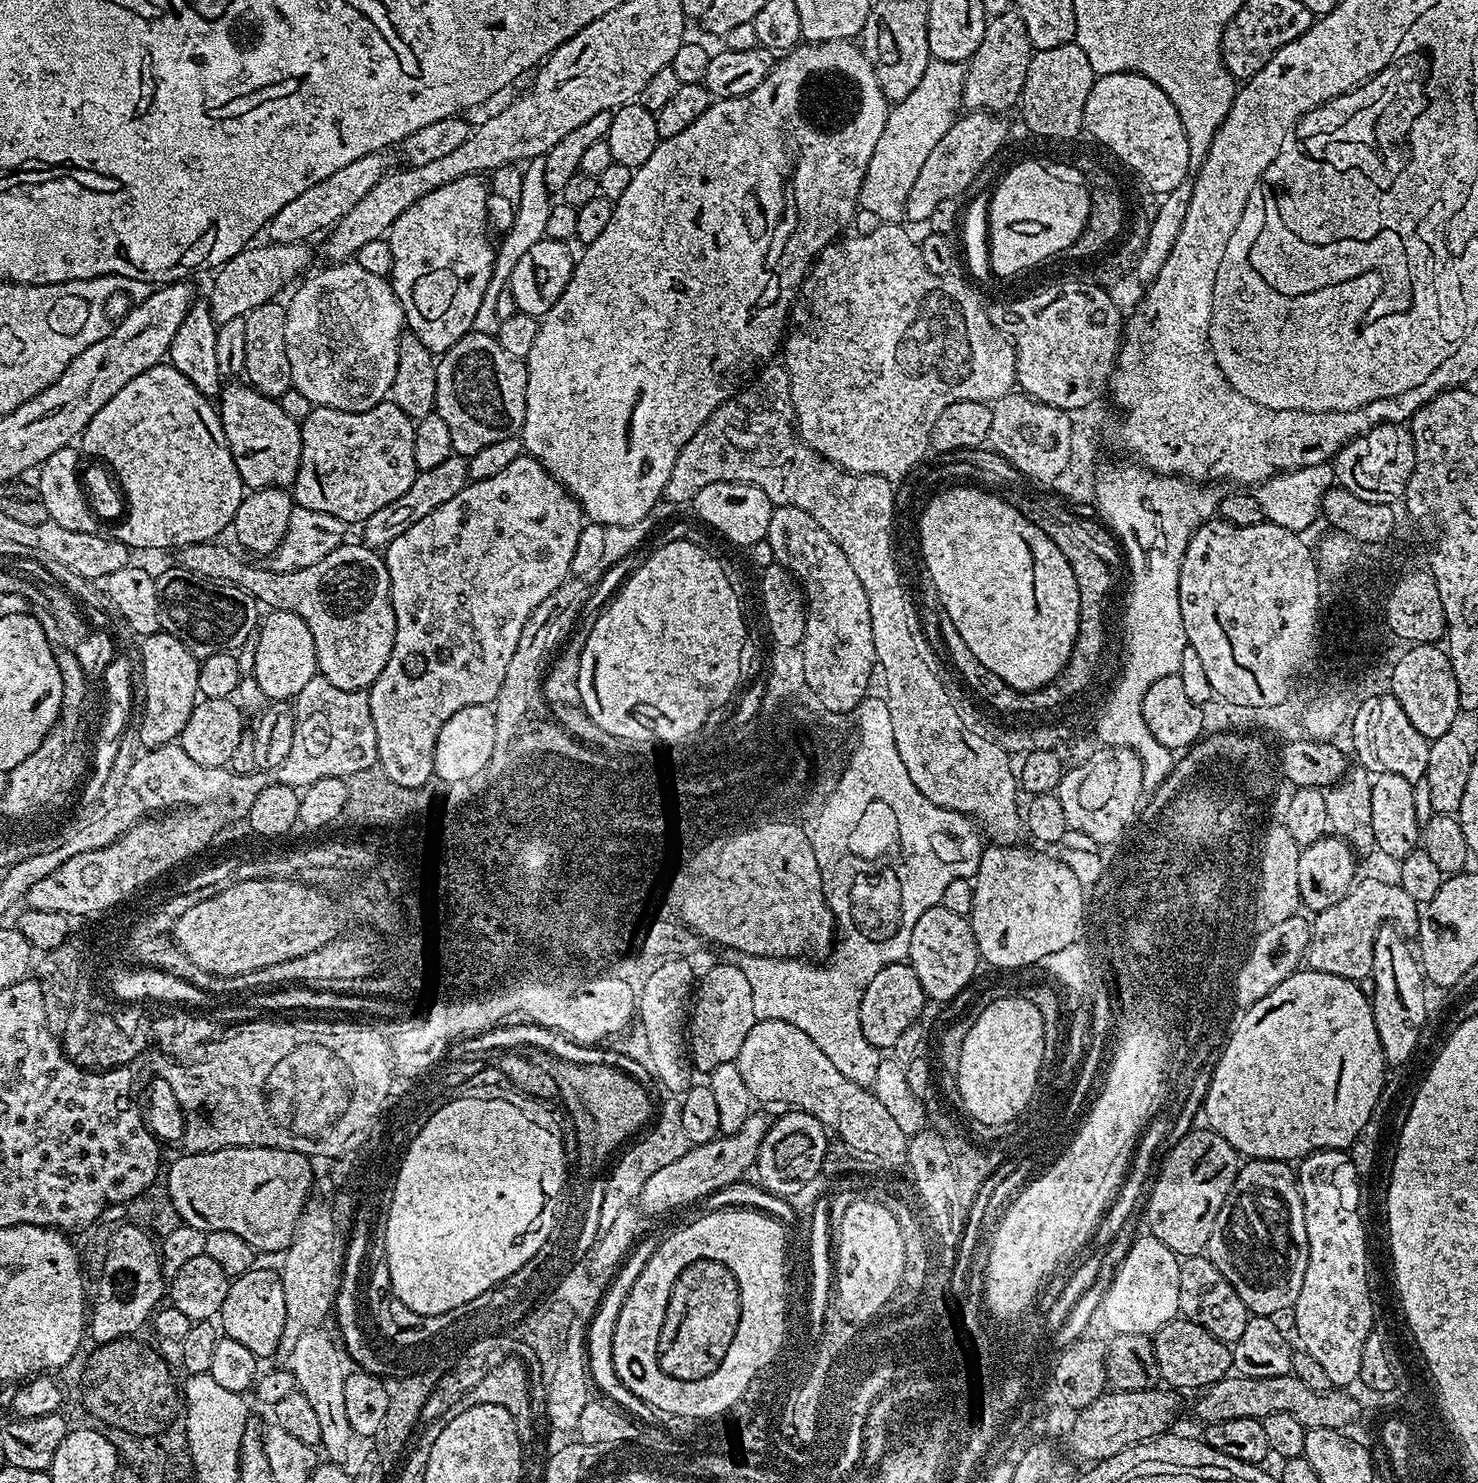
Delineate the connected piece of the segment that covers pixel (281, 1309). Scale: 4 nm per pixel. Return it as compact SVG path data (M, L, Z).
M254 1266L246 1274L235 1277L234 1282L229 1283L226 1302L222 1302L218 1324L226 1331L227 1339L242 1342L250 1354L257 1358L275 1357L276 1346L282 1335L283 1322L286 1319L286 1305L283 1297L280 1273L268 1268Z

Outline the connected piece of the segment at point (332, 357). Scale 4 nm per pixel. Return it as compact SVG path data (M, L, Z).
M355 262L327 267L317 276L309 275L293 294L292 301L286 304L286 355L290 358L292 386L302 390L318 408L351 412L370 410L386 399L394 382L398 342L406 328L404 311L385 277L370 274Z

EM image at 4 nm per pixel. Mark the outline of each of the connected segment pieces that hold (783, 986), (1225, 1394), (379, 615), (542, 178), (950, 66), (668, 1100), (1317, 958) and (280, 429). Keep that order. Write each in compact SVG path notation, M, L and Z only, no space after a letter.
M883 695L865 696L856 707L854 719L860 723L860 741L856 749L851 749L841 781L826 799L816 824L810 828L814 858L818 858L818 870L822 874L822 890L838 933L838 943L827 961L829 964L825 968L815 968L812 965L815 963L804 958L741 955L738 965L750 982L757 1020L781 1020L790 1022L790 1026L798 1026L798 1030L802 1030L802 1034L806 1034L818 1050L834 1062L835 1068L846 1074L846 1078L856 1084L872 1086L882 1052L866 1042L866 1034L862 1034L862 994L878 970L907 961L910 934L914 934L918 918L940 904L950 882L975 877L985 845L980 844L982 836L972 817L934 806L934 802L910 782L910 774L906 774L902 754L898 754L894 742L890 706Z
M1288 1373L1272 1378L1254 1378L1230 1374L1205 1389L1196 1402L1196 1414L1203 1423L1229 1421L1232 1418L1254 1418L1261 1420L1270 1414L1288 1414L1297 1419L1305 1430L1347 1429L1360 1414L1359 1404L1347 1391L1333 1388L1326 1392L1308 1389L1300 1378Z
M345 542L326 554L322 562L314 562L314 566L275 572L267 566L255 568L247 564L220 543L187 544L179 549L179 567L202 574L202 578L238 586L265 609L298 614L298 618L310 626L319 675L338 686L338 690L358 692L371 688L386 662L390 662L396 633L390 574L377 549L363 542Z
M543 159L527 161L523 169L522 194L518 199L518 208L514 214L513 225L508 228L504 241L499 241L496 261L492 263L492 273L490 282L486 286L486 294L482 294L482 306L478 306L478 314L474 314L473 329L484 328L484 324L492 324L492 320L500 320L498 316L492 316L492 308L498 307L498 294L501 290L508 288L508 283L512 277L514 266L518 266L518 261L534 242L543 240L546 237L546 222L550 215L554 200L546 186L546 170L544 169Z
M929 59L922 82L918 82L906 98L895 101L889 111L886 130L882 130L878 146L874 146L874 158L870 158L870 166L864 175L859 202L860 208L878 214L883 223L905 223L906 198L910 198L910 190L926 158L934 146L942 142L946 130L950 130L961 111L965 71L965 65L961 62Z
M672 1094L665 1095L663 1098L665 1100L661 1104L659 1101L658 1104L658 1115L655 1117L656 1125L654 1125L654 1120L651 1127L635 1143L628 1146L633 1146L633 1148L625 1147L619 1153L620 1161L616 1165L614 1165L615 1163L611 1165L612 1173L609 1174L608 1181L604 1184L604 1193L601 1194L600 1200L598 1199L598 1226L601 1232L608 1230L613 1225L613 1221L623 1207L631 1205L639 1197L642 1186L646 1186L646 1182L657 1170L670 1166L670 1162L678 1162L678 1158L682 1158L682 1154L686 1154L689 1150L686 1130L682 1130L680 1100Z
M1376 876L1357 879L1342 902L1334 902L1334 906L1311 917L1312 933L1308 943L1307 967L1314 972L1334 974L1359 982L1372 975L1372 943L1376 931L1389 922L1400 925L1412 920L1413 923L1417 916L1417 903L1410 898L1410 894L1406 894L1406 890L1400 888L1399 883L1387 884Z
M228 382L223 385L218 396L218 411L226 434L226 442L230 446L230 454L234 458L234 466L238 466L238 474L242 478L245 489L291 489L293 482L296 481L298 466L302 458L302 438L298 421L286 415L286 410L282 410L279 400L264 396L247 382L236 383L240 382Z

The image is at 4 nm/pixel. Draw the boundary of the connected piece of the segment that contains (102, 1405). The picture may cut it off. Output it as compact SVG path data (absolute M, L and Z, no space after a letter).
M138 1338L97 1345L87 1355L80 1401L96 1419L135 1436L159 1437L173 1422L180 1392L167 1362Z

